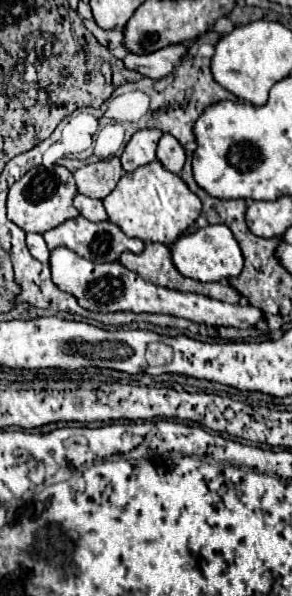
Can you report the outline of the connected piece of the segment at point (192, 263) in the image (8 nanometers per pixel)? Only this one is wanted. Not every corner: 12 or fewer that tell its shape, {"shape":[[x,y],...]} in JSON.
{"shape":[[225,224],[181,236],[171,248],[183,276],[239,276],[239,244]]}

